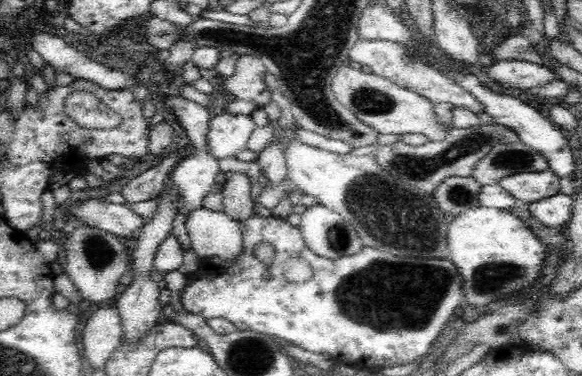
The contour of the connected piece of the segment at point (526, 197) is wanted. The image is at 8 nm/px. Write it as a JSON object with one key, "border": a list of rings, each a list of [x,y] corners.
{"border":[[[550,171],[515,173],[499,180],[510,196],[528,205],[560,192],[559,177]]]}

